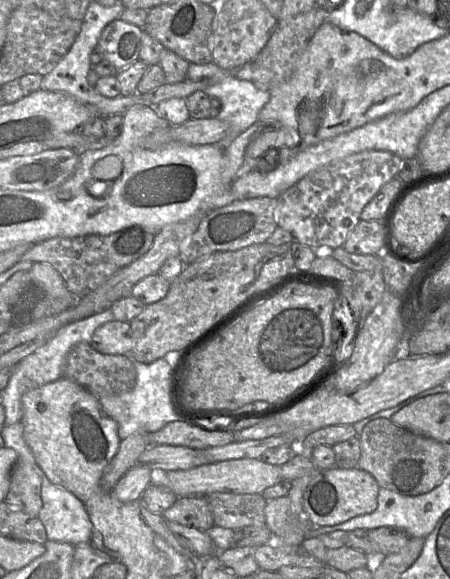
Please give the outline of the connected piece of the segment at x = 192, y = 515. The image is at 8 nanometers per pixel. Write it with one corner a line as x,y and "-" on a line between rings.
178,497
175,503
162,513
162,517
166,521
205,532
214,526
213,513
206,497

